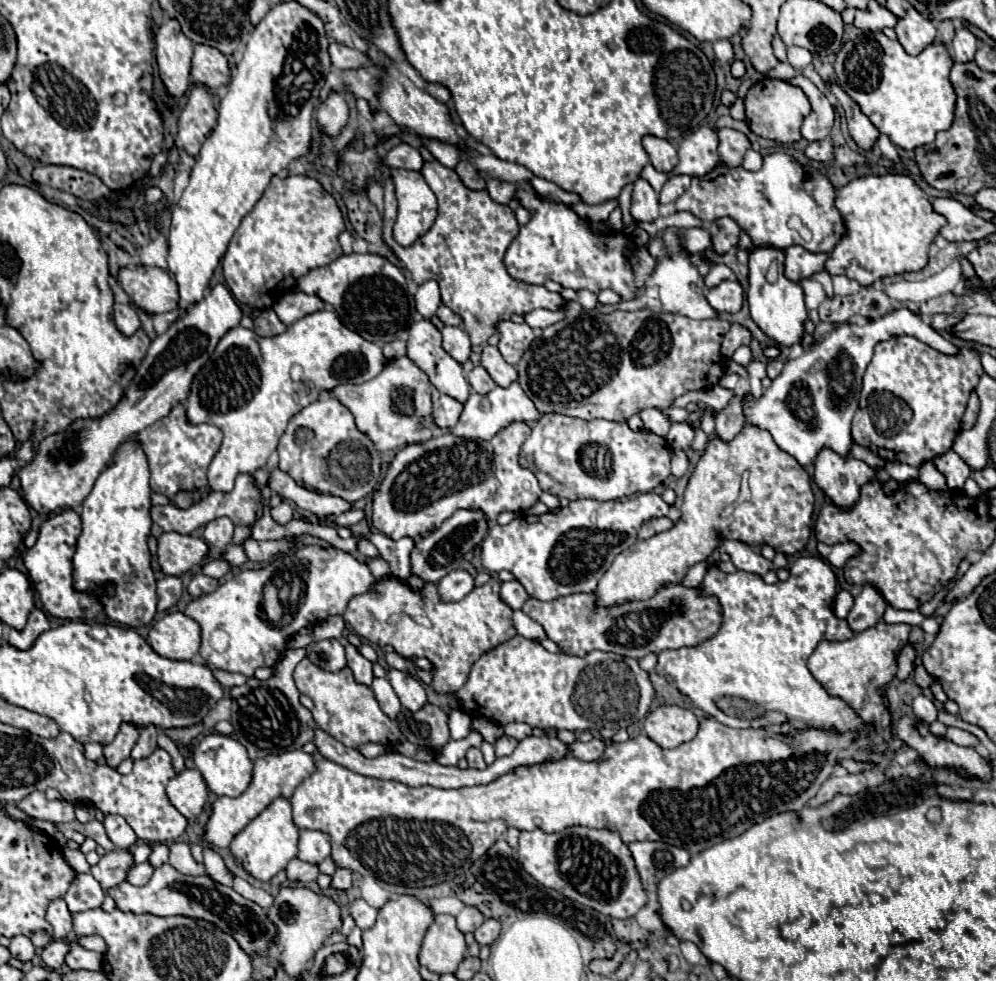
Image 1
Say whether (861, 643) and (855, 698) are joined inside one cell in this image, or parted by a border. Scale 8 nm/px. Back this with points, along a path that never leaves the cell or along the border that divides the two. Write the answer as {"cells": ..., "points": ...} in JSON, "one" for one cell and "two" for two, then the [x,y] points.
{"cells":"one","points":[[867,668]]}

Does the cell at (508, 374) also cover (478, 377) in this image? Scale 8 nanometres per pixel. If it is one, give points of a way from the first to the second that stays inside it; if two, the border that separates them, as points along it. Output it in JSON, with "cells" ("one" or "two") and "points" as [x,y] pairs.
{"cells":"two","points":[[478,364],[481,364],[488,371],[488,374],[490,374],[492,380],[494,380],[494,382],[496,382],[497,385]]}

